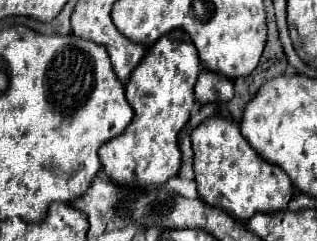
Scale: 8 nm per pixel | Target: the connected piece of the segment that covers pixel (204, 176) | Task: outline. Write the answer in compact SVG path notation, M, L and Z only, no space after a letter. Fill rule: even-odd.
M221 115L211 117L203 121L199 127L193 129L191 133L191 143L193 143L193 171L195 171L195 181L197 181L197 191L199 197L209 203L211 207L219 207L227 211L231 217L239 221L249 221L255 213L275 213L275 211L285 211L287 203L291 201L293 195L293 185L287 173L273 163L263 161L247 143L247 139L241 135L241 129L237 123L231 119L225 119Z

